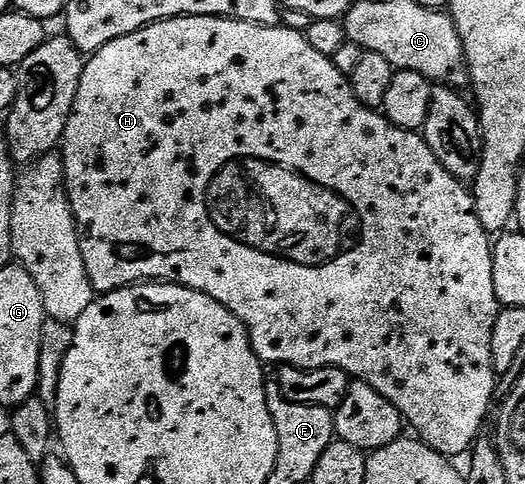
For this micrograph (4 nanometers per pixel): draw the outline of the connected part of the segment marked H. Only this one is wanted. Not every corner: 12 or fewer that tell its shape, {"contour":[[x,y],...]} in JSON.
{"contour":[[305,32],[83,63],[95,293],[183,284],[447,458],[492,236]]}

